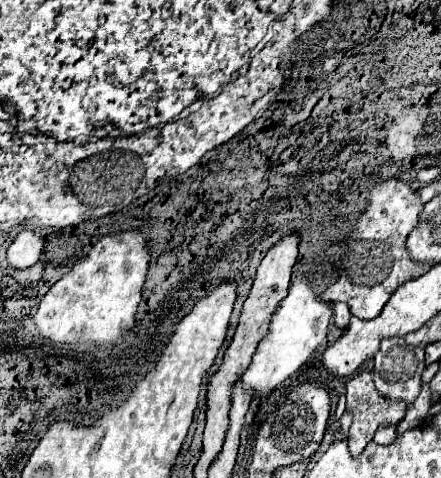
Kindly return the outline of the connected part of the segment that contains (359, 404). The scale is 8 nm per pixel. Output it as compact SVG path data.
M369 370L357 372L347 384L347 410L353 414L353 424L349 430L349 450L353 456L359 456L363 448L373 440L375 430L381 424L399 424L407 412L403 400L387 400L373 384L373 374Z

